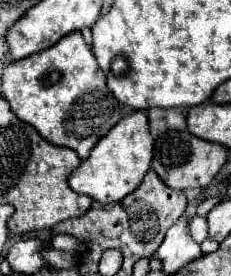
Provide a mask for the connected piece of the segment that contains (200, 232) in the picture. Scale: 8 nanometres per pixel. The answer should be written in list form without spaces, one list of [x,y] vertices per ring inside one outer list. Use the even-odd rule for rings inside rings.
[[[193,217],[187,225],[187,231],[189,231],[191,239],[195,239],[197,243],[203,243],[207,239],[207,221],[205,221],[205,217]]]

